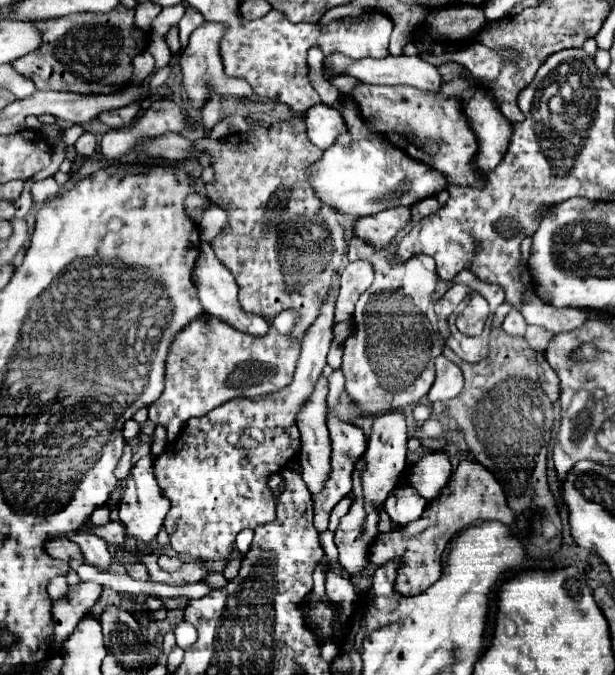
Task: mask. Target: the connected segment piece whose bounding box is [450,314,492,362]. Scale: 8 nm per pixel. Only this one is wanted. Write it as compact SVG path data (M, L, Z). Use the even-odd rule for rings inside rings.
M456 314L450 316L450 330L452 330L452 350L456 352L456 356L460 356L466 362L480 362L482 356L486 356L488 352L488 332L490 332L490 316L486 320L484 332L480 336L466 336L462 334L456 324L454 324Z

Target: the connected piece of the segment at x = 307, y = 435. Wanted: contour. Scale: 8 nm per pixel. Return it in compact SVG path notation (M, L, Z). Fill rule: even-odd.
M322 378L316 382L314 392L310 394L310 400L300 408L296 416L296 424L300 430L300 468L302 468L302 478L312 494L318 494L324 486L324 480L330 474L330 436L326 428L326 416L328 416L328 406L326 406L326 396L328 396L328 380Z

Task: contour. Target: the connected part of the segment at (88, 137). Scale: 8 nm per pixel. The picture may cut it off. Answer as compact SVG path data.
M84 132L74 146L76 146L78 154L82 154L86 158L102 158L102 156L98 156L98 140L90 132Z

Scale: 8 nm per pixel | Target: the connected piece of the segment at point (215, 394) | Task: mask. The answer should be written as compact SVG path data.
M206 314L198 316L186 328L182 328L170 344L170 352L166 360L166 388L162 396L154 404L150 404L150 420L154 424L162 424L168 430L168 440L176 440L180 436L184 422L192 416L204 416L216 406L238 396L254 398L254 396L277 392L288 386L293 380L298 354L300 354L300 344L294 342L290 336L276 332L274 326L270 326L270 332L266 336L243 337L240 331L216 317L207 318Z

